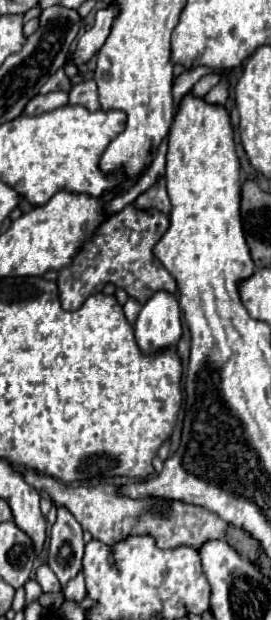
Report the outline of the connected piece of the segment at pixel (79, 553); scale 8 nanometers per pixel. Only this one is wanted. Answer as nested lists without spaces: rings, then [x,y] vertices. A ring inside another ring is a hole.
[[[57,508],[57,520],[49,534],[49,568],[61,584],[67,584],[81,570],[83,558],[83,528],[65,508]]]

